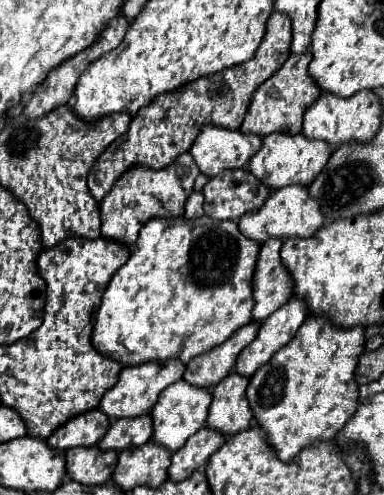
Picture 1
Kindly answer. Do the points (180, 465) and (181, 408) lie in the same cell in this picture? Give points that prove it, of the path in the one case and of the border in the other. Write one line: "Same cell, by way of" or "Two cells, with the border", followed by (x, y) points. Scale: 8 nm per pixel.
Two cells, with the border (173, 452), (181, 449), (191, 435), (194, 435), (199, 429), (206, 426)

